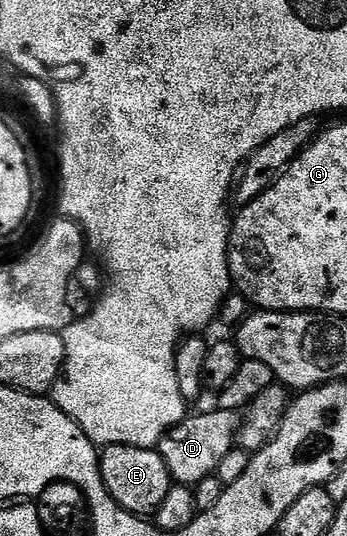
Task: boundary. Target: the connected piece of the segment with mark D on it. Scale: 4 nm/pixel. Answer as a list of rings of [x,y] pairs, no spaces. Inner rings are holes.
[[[212,410],[188,415],[181,423],[175,424],[159,439],[157,451],[169,470],[172,481],[177,484],[194,486],[207,476],[218,473],[225,454],[229,454],[239,435],[240,413],[229,410]]]

